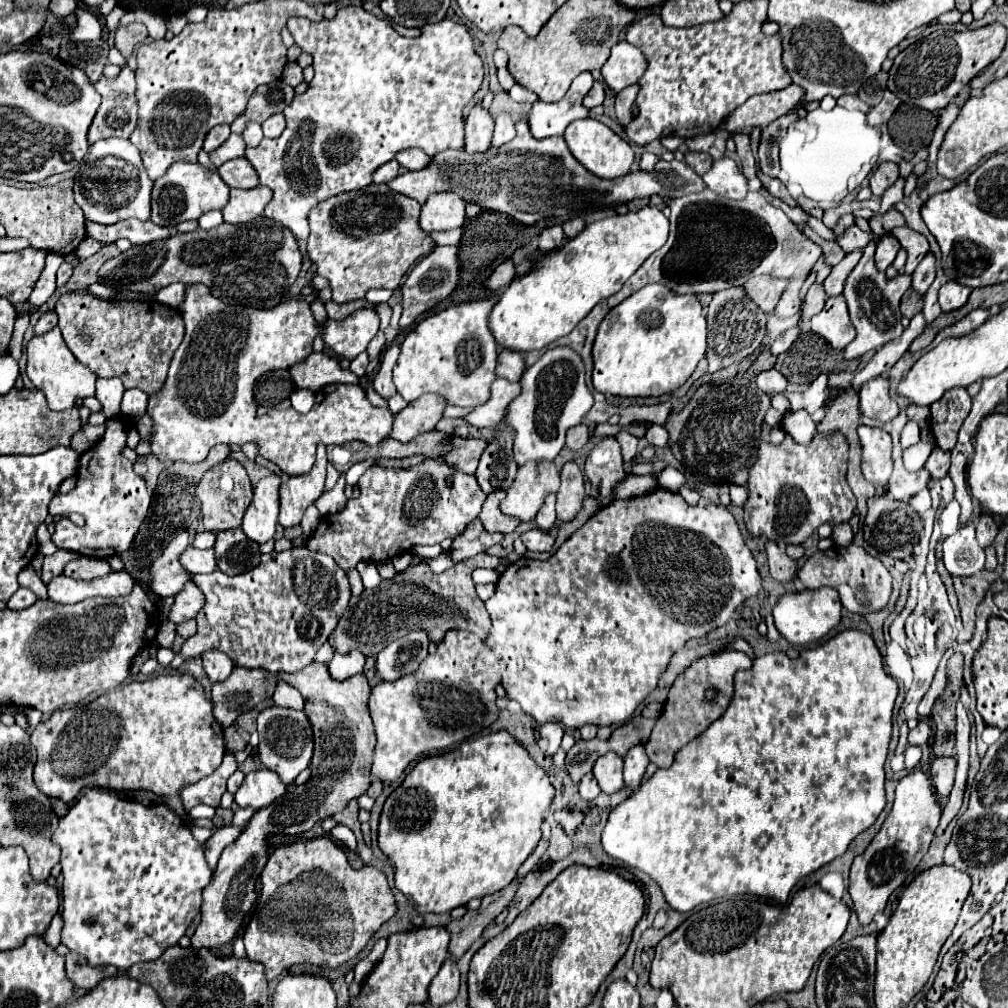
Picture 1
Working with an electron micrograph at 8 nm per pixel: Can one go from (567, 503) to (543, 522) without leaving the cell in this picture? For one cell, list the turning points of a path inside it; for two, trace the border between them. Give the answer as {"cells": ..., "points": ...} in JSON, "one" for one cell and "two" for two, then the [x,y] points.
{"cells":"two","points":[[552,531],[552,528],[555,525],[557,519],[557,513],[555,510],[557,494]]}

